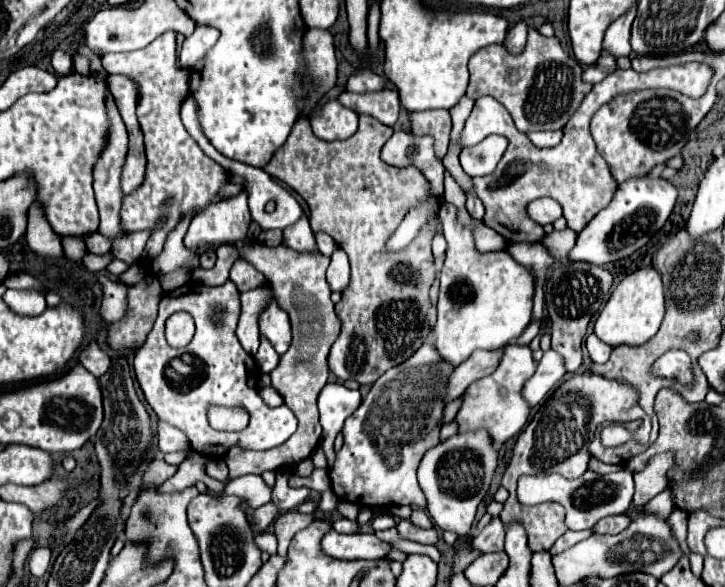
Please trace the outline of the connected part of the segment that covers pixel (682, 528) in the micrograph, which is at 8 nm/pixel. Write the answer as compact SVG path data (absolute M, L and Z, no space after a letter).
M675 508L672 511L673 514L670 514L667 521L672 529L672 534L676 538L676 532L677 536L678 533L685 533L687 532L687 522L688 522L688 514L682 514L686 513L685 511L681 511L681 509Z

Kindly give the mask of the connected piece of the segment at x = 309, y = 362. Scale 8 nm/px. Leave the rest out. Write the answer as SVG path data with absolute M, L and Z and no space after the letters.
M241 241L231 243L237 247L239 255L247 259L257 271L261 271L277 295L277 303L289 311L289 321L293 329L293 343L289 351L279 359L279 365L269 373L273 387L279 391L279 395L285 399L285 405L295 413L299 419L297 431L283 443L266 451L253 451L231 447L227 453L227 465L229 465L229 479L255 473L261 475L263 471L275 471L279 467L293 467L299 461L307 459L321 439L321 425L319 425L319 411L317 411L317 395L325 387L329 377L327 367L327 355L341 333L341 321L335 315L333 301L331 301L331 289L325 281L325 271L329 267L329 257L321 255L319 251L313 253L299 253L291 247L265 247L257 241Z

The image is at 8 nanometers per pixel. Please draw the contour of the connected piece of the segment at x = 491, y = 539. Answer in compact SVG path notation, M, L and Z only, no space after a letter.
M493 517L491 523L473 539L473 545L481 553L501 551L503 549L503 539L505 539L505 527L503 527L499 517Z

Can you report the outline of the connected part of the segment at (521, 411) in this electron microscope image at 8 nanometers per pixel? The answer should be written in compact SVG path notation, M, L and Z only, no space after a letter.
M519 345L505 347L505 355L497 371L483 377L481 381L471 383L469 389L465 391L463 405L457 413L459 431L487 429L495 445L503 445L507 439L515 437L529 419L529 403L525 403L521 391L525 381L531 379L533 373L535 373L535 361L529 347L519 347Z

